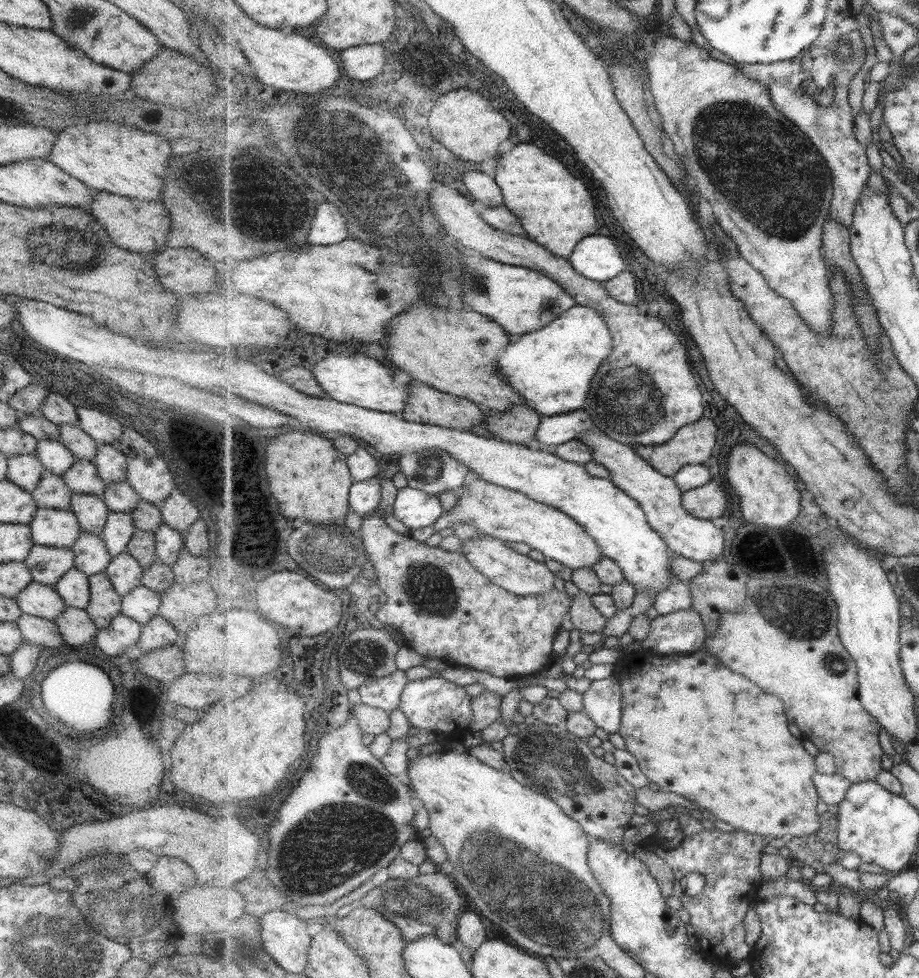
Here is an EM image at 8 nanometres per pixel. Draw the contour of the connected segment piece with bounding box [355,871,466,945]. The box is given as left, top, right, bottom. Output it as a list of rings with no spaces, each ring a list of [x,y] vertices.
[[[436,871],[410,879],[388,880],[371,890],[355,906],[371,907],[382,912],[387,920],[393,921],[402,930],[404,939],[408,942],[419,940],[422,936],[435,935],[442,941],[458,945],[463,896],[466,895],[452,876]]]

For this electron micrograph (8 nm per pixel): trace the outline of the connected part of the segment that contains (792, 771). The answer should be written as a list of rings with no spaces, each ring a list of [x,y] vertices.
[[[640,650],[625,653],[625,656],[614,665],[612,673],[620,678],[623,693],[623,714],[620,728],[620,736],[624,739],[626,749],[639,761],[642,771],[650,778],[650,782],[658,785],[663,792],[674,792],[689,798],[691,804],[701,808],[707,808],[714,816],[726,822],[736,830],[750,832],[751,834],[763,835],[770,838],[785,838],[791,834],[792,838],[815,834],[822,827],[821,814],[818,804],[821,796],[814,783],[817,773],[815,757],[811,756],[799,738],[795,738],[789,730],[788,717],[785,716],[786,708],[783,699],[769,692],[765,692],[754,681],[746,676],[730,669],[723,661],[715,658],[708,652],[697,652],[693,655],[659,655],[650,651]]]

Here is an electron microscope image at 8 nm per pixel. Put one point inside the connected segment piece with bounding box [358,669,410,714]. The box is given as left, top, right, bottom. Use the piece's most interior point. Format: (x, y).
(385, 692)

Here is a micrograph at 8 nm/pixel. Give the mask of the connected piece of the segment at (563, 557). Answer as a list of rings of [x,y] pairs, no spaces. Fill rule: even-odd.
[[[480,477],[470,485],[463,486],[459,492],[459,504],[442,514],[434,524],[436,532],[450,528],[453,523],[469,523],[482,533],[499,540],[529,544],[533,550],[542,552],[548,559],[565,564],[573,571],[591,568],[605,557],[600,544],[582,524],[566,512],[533,500],[525,493],[487,482]]]

